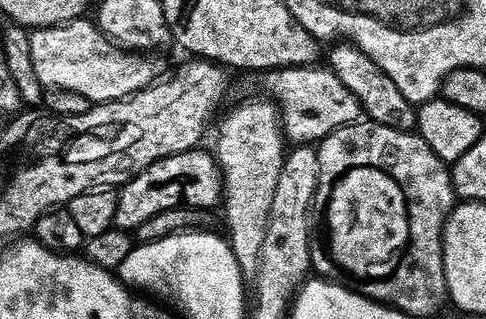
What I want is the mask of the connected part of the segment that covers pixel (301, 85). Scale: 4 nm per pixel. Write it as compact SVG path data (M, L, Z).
M321 67L285 68L272 71L266 77L267 88L281 113L286 139L292 145L314 145L347 124L358 124L364 119L362 104L352 91L345 88L341 78L330 67Z

